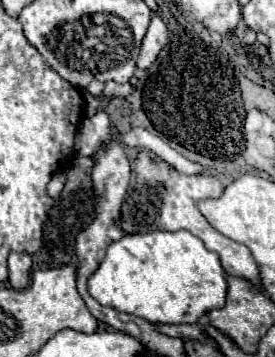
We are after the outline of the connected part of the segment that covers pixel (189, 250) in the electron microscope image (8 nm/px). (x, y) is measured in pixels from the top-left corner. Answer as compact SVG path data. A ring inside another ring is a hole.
M154 230L146 234L126 234L124 238L108 246L104 262L88 280L88 292L100 304L156 324L194 324L210 310L218 310L220 306L224 306L226 290L228 282L220 256L216 252L210 252L204 242L192 236L188 230Z

